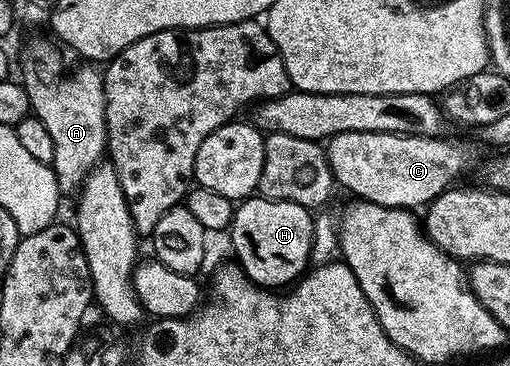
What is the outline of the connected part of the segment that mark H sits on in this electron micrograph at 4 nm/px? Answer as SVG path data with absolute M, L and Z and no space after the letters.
M261 195L245 198L235 208L234 221L228 230L230 245L238 256L237 264L243 274L259 287L289 286L297 282L311 264L314 221L310 217L313 217L311 210L300 203L273 201Z

